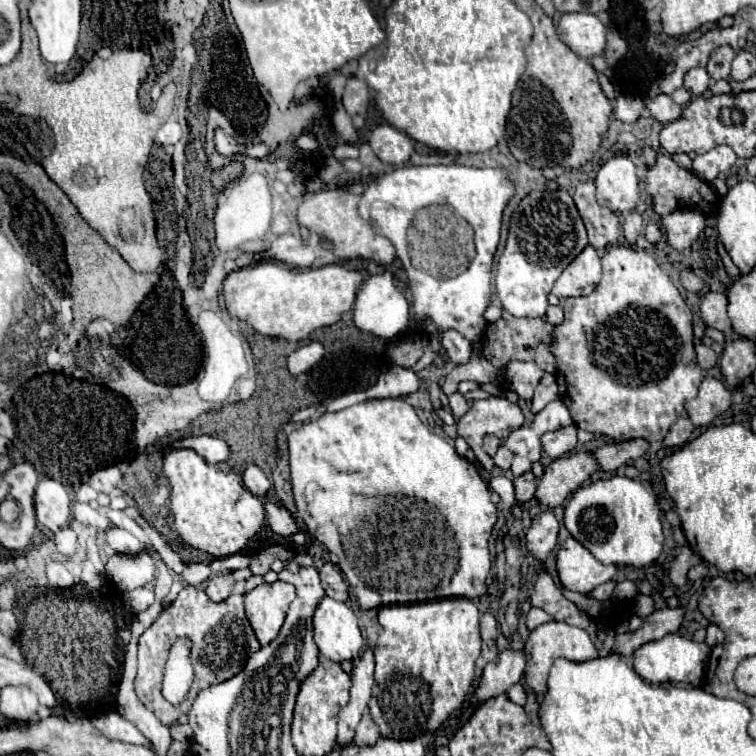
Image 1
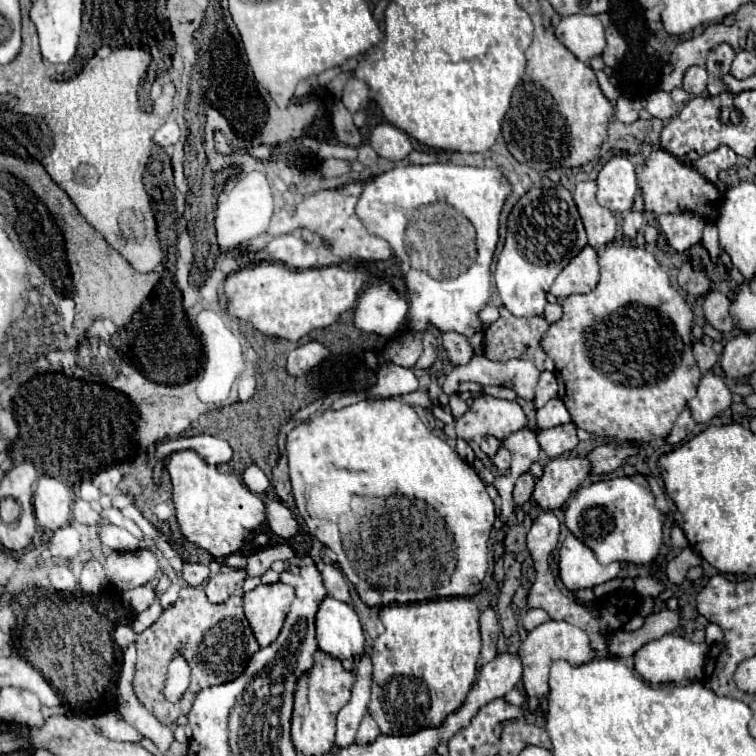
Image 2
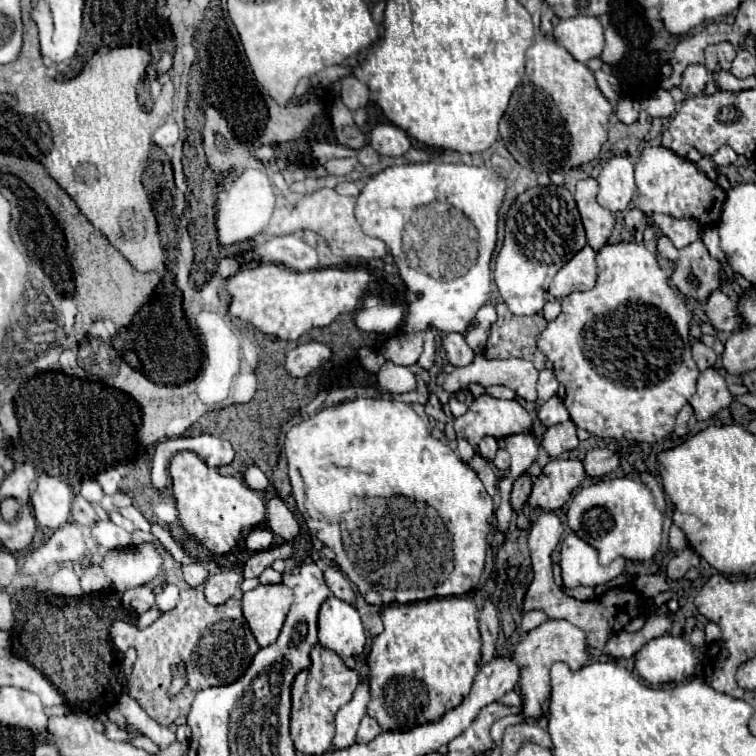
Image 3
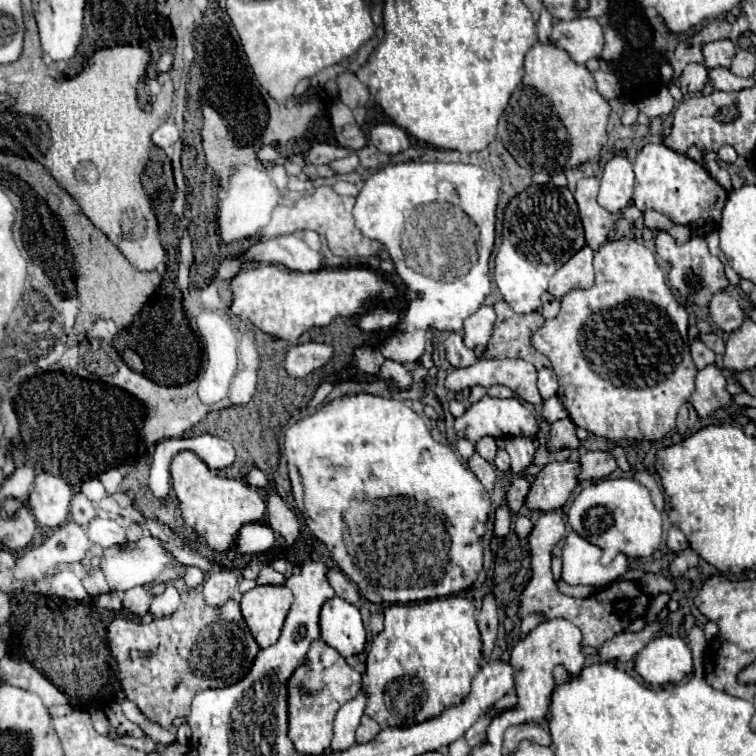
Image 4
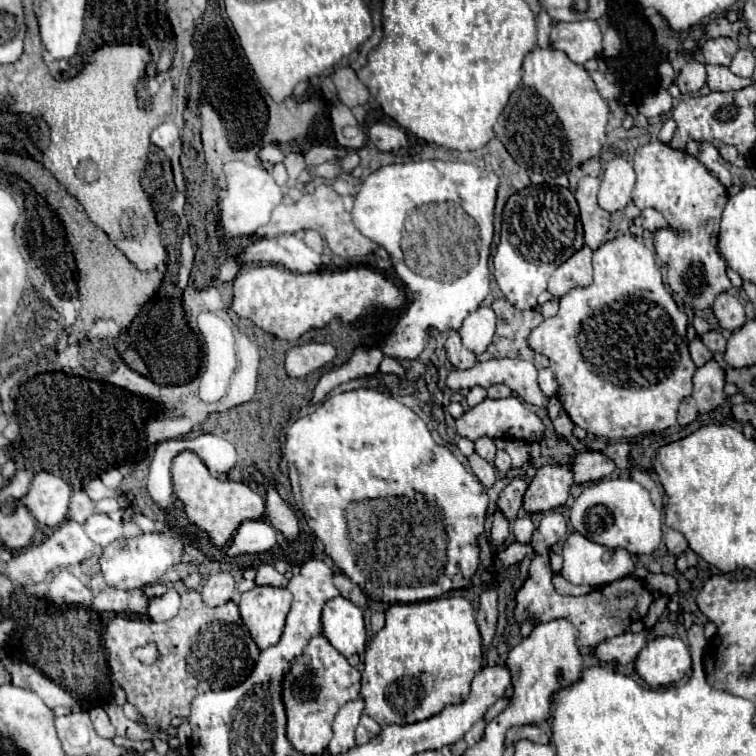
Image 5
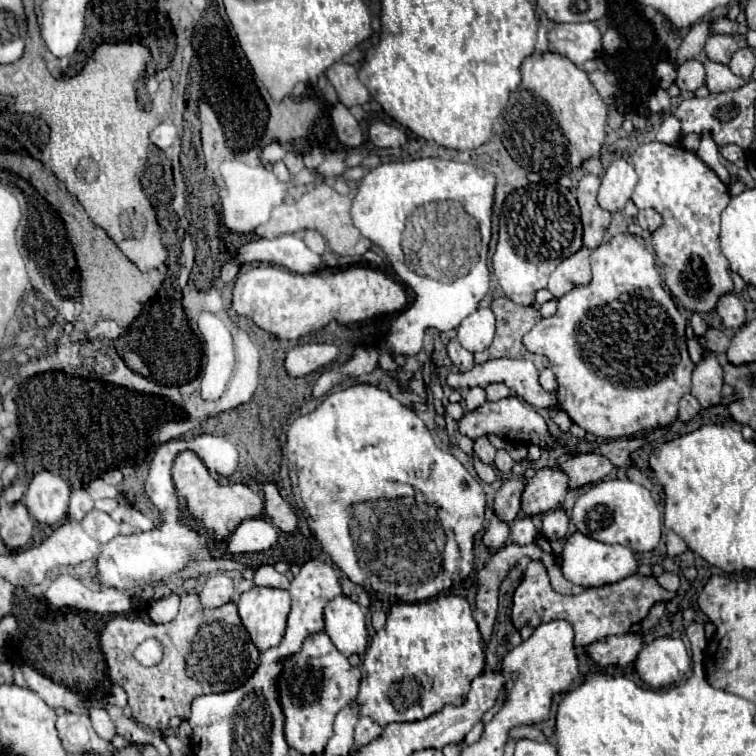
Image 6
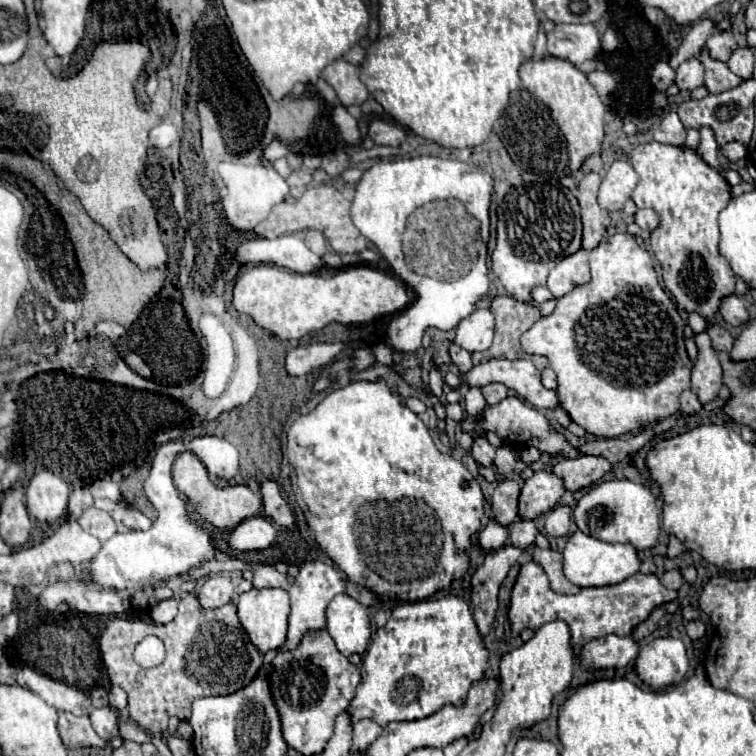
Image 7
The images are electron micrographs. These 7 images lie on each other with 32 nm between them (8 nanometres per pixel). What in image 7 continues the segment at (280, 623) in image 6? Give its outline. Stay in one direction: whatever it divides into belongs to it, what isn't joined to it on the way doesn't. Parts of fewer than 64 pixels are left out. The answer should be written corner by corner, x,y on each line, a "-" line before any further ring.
252,588
250,592
244,592
238,600
238,618
260,654
278,648
284,642
288,628
288,614
290,614
290,598
288,592
282,588
260,588
260,590

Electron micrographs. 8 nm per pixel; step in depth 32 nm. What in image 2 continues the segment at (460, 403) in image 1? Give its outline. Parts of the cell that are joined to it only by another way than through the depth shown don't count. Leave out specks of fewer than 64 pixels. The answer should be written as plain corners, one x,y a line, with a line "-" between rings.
452,394
450,396
450,410
452,410
454,418
460,418
468,410
468,404
462,400
460,394

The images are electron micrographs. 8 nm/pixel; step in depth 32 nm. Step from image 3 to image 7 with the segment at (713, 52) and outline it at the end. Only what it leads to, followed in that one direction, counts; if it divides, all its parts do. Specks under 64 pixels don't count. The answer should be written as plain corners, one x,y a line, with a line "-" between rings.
714,32
708,40
706,40
706,48
710,58
720,60
720,62
728,62
728,58
732,56
732,52
738,48
732,32

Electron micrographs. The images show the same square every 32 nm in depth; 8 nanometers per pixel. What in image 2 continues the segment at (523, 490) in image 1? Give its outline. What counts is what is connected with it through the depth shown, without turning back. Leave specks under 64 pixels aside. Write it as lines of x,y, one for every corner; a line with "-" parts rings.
530,472
522,474
518,480
516,480
516,486
514,486
514,504
516,506
522,506
526,504
530,498
532,498
532,492
534,492
534,476

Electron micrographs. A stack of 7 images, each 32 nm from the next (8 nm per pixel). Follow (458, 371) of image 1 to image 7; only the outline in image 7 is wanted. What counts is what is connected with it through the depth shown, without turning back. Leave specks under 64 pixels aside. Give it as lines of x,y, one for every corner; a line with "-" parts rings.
488,360
488,362
482,362
478,366
474,366
468,374
460,376
460,374
452,374
448,372
446,374
446,384
450,388
460,388
460,386
486,386
486,384
492,384
492,382
502,382
506,388
514,390
518,396
522,396
526,402
530,402
532,406
536,408
548,408
548,410
554,410
558,406
558,396
554,390
546,390
540,382
540,372
534,368
534,364
530,360

